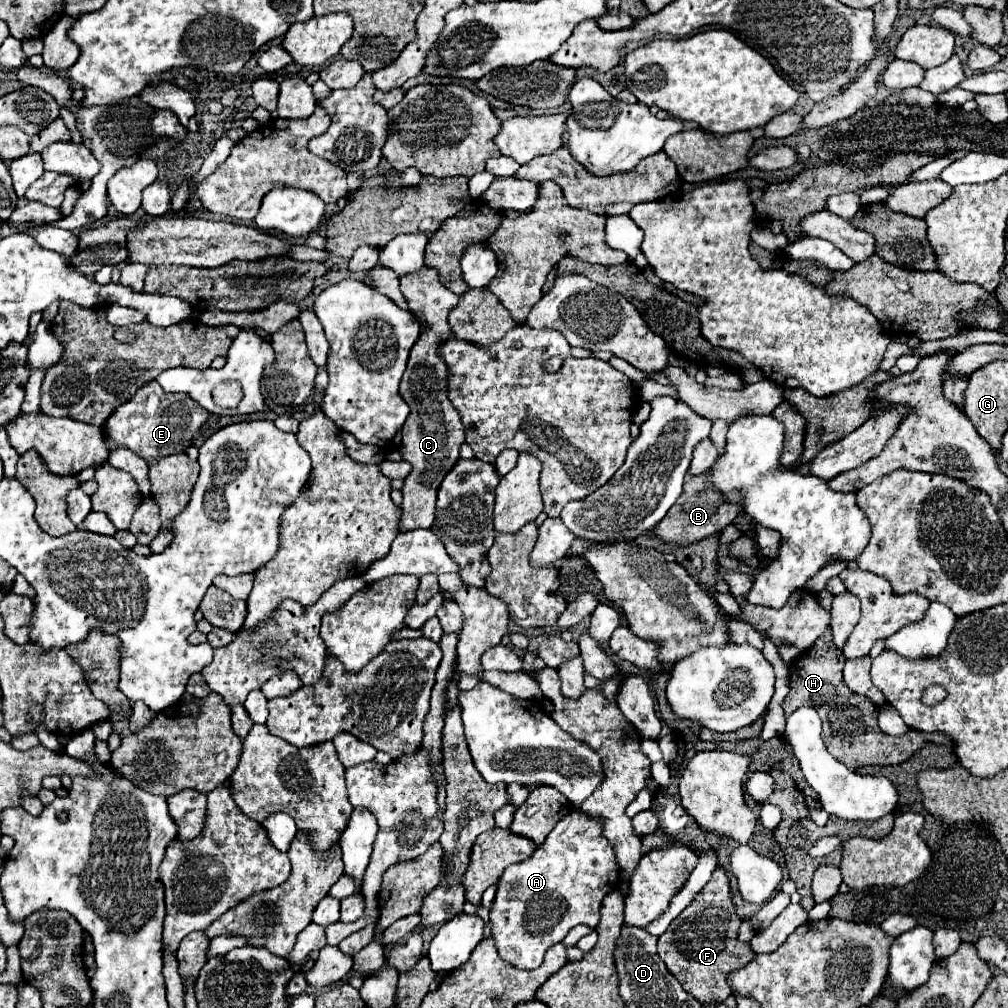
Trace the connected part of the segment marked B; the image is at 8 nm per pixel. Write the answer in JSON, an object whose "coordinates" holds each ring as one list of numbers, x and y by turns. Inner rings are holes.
{"coordinates":[[687,473,679,503,675,503,675,507,671,507,671,511,667,511,667,515,653,529,653,533,665,543,677,543,677,545,695,543,699,539,707,539,715,533,721,533,727,525,733,523,733,519,737,517,739,511,741,511,739,505,727,503,715,489,707,487,707,479,693,477,691,473]]}

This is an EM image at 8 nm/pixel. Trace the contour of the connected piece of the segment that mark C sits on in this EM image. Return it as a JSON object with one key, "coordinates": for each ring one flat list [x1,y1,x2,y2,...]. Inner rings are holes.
{"coordinates":[[421,267,411,275,401,275,399,283,401,293,407,299,409,311,417,319,425,319,425,327,411,349,399,389,401,397,411,409,411,415,403,425,403,443,399,447,401,457,413,465,413,471,407,475,405,485,401,489,403,503,399,531,405,533,411,529,429,529,433,525,437,489,447,471,459,459,459,447,465,441,465,427,461,423,459,411,455,411,455,405,447,397,447,365,439,355,441,345,455,337,451,333,447,317,453,311,455,303,459,303,459,297,447,287,443,287,443,283,439,281,439,271,435,271,433,267]]}

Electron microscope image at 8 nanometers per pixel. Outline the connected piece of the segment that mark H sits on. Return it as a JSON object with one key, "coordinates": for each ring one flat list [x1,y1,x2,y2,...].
{"coordinates":[[823,633,811,653,791,663,791,691,783,701,785,715,791,715,799,707,813,707,823,721,823,741,829,753,849,769,863,765,899,765,907,761,925,743,949,745,951,739,945,733,921,733,909,729,899,737,885,735,877,727,877,707,863,695,853,693,841,681,845,655,831,641,831,633]]}

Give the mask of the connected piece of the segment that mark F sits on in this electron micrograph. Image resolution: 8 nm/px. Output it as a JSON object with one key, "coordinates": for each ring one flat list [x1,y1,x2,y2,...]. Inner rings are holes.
{"coordinates":[[723,867,713,871,711,881,699,891,699,895,671,921,669,929,659,937,657,953,667,965,669,973,691,993,699,1003,721,1003,731,995,725,975,755,959,749,943,737,939,741,919,735,913,735,905,729,893,729,879]]}

